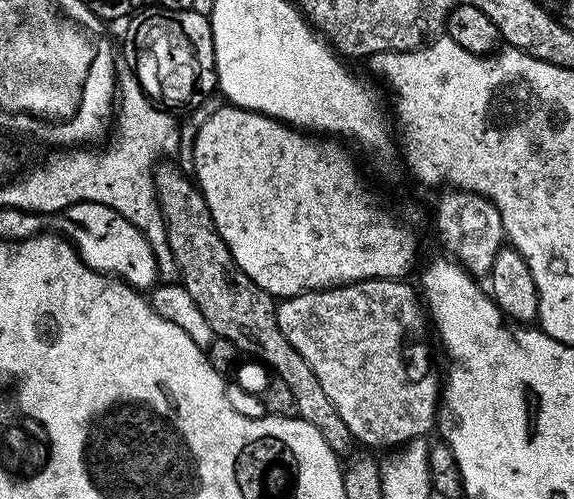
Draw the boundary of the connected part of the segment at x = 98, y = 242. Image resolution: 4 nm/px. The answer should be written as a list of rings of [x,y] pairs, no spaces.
[[[75,203],[55,219],[55,230],[75,247],[80,260],[90,269],[129,283],[141,293],[157,286],[158,268],[152,243],[122,213],[97,203]]]

